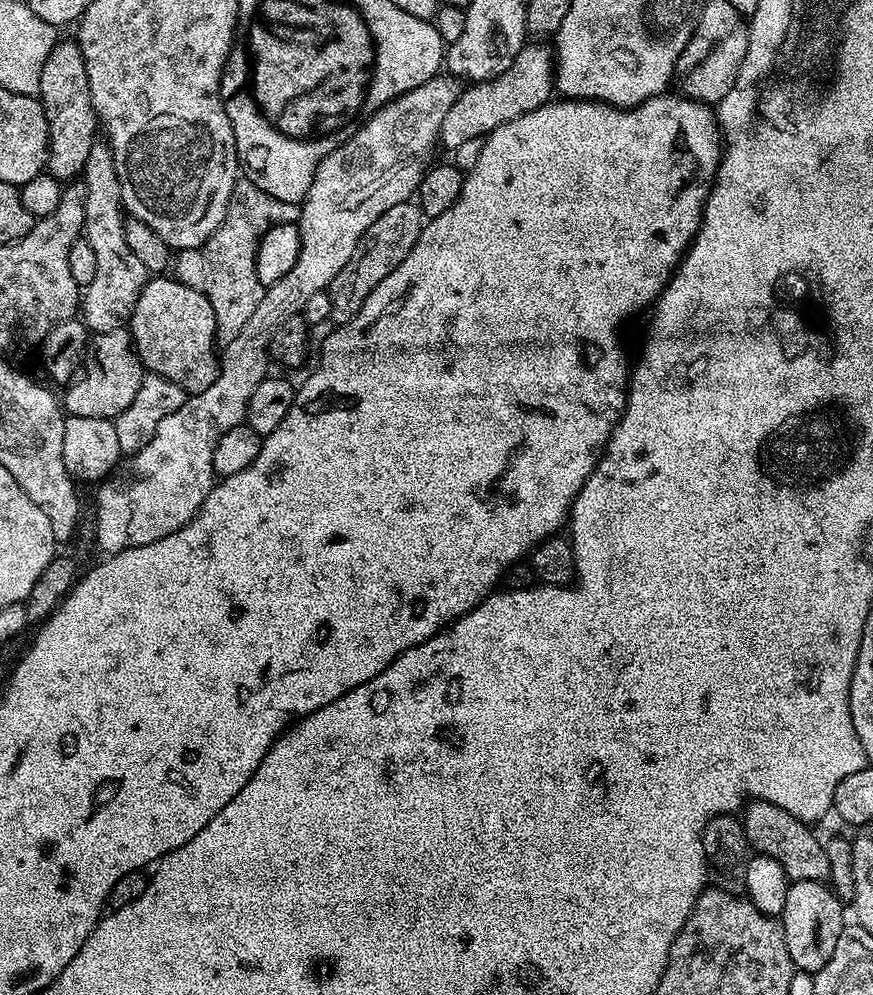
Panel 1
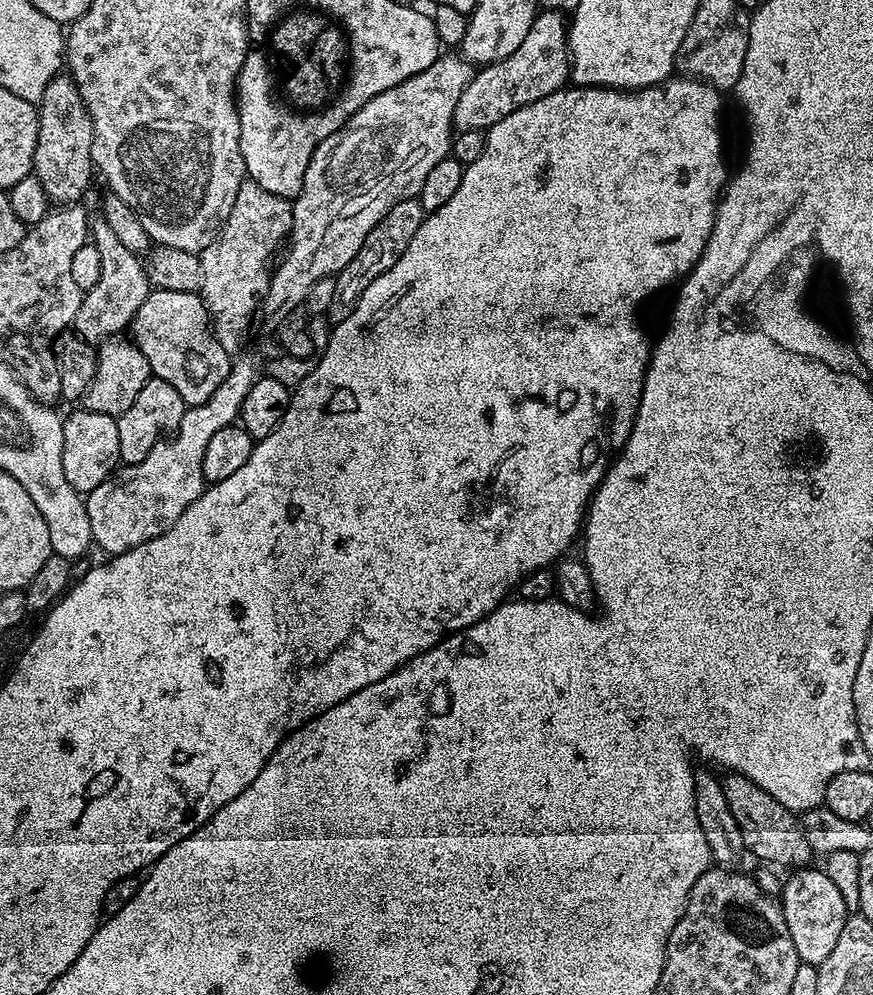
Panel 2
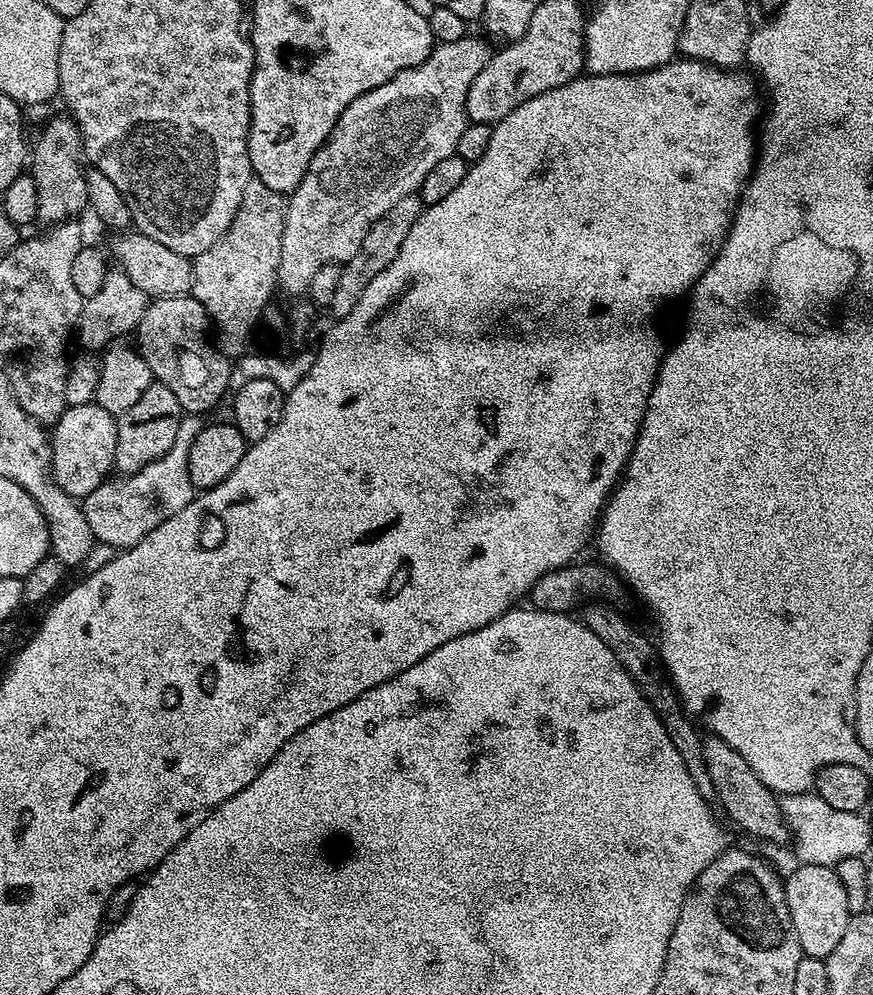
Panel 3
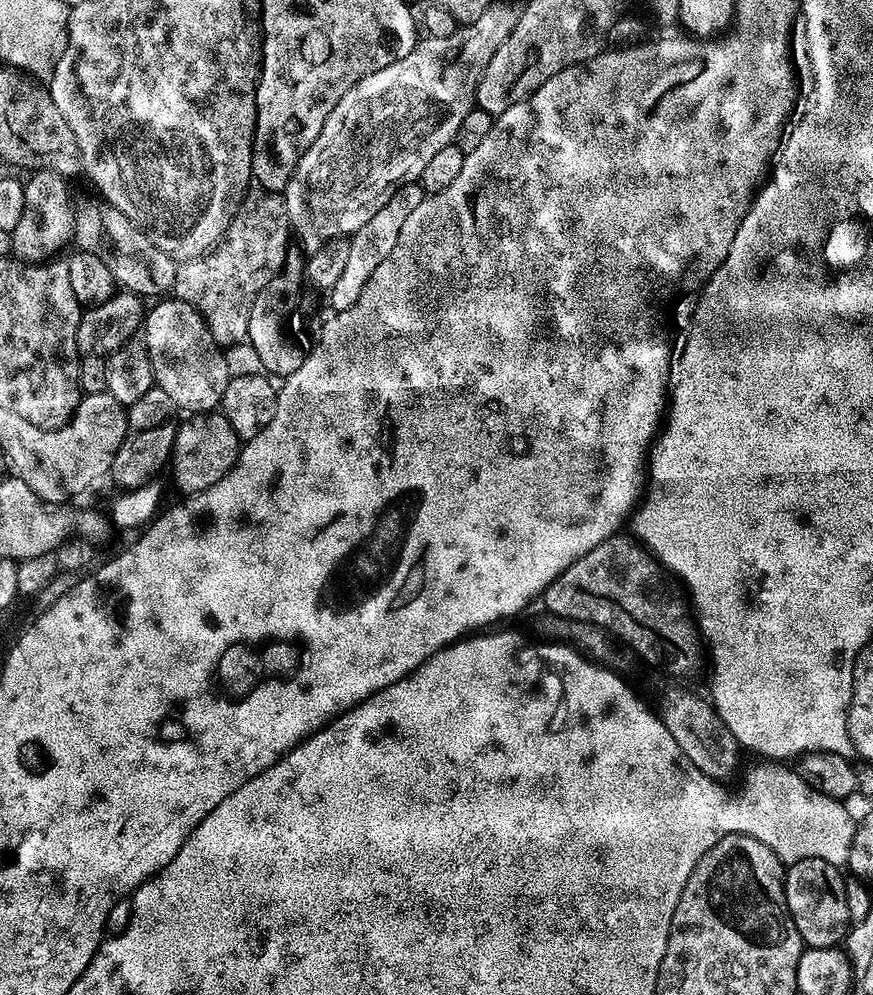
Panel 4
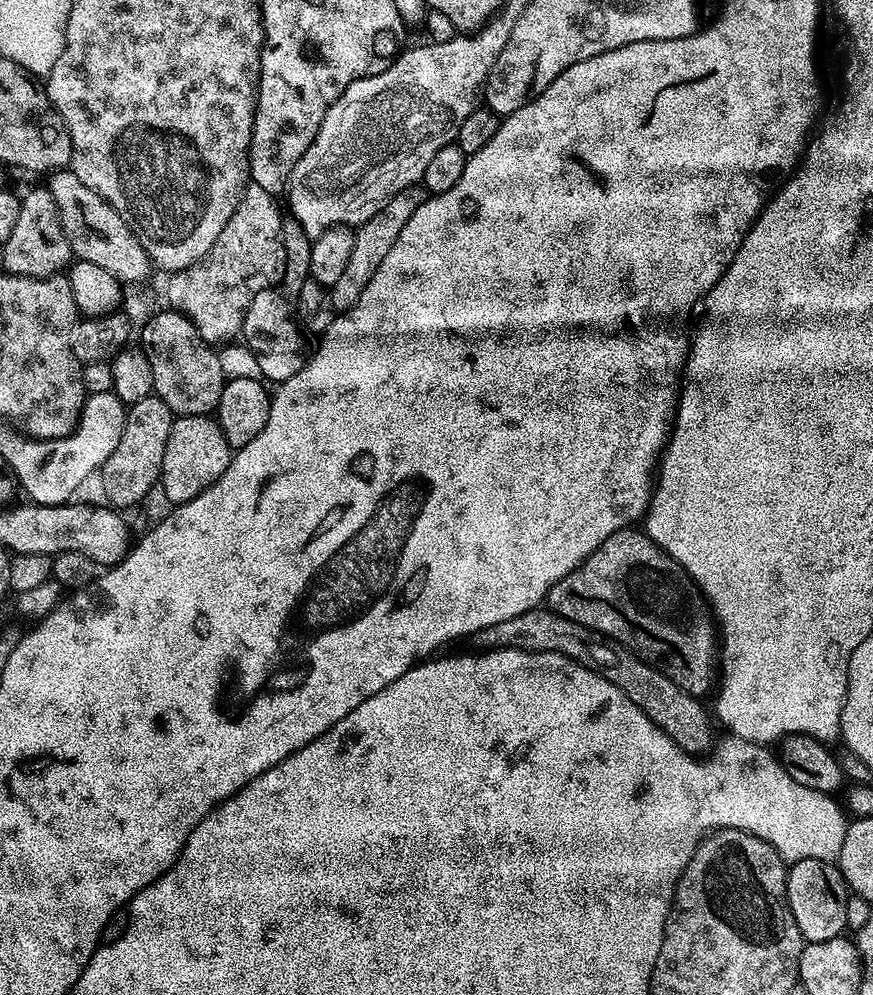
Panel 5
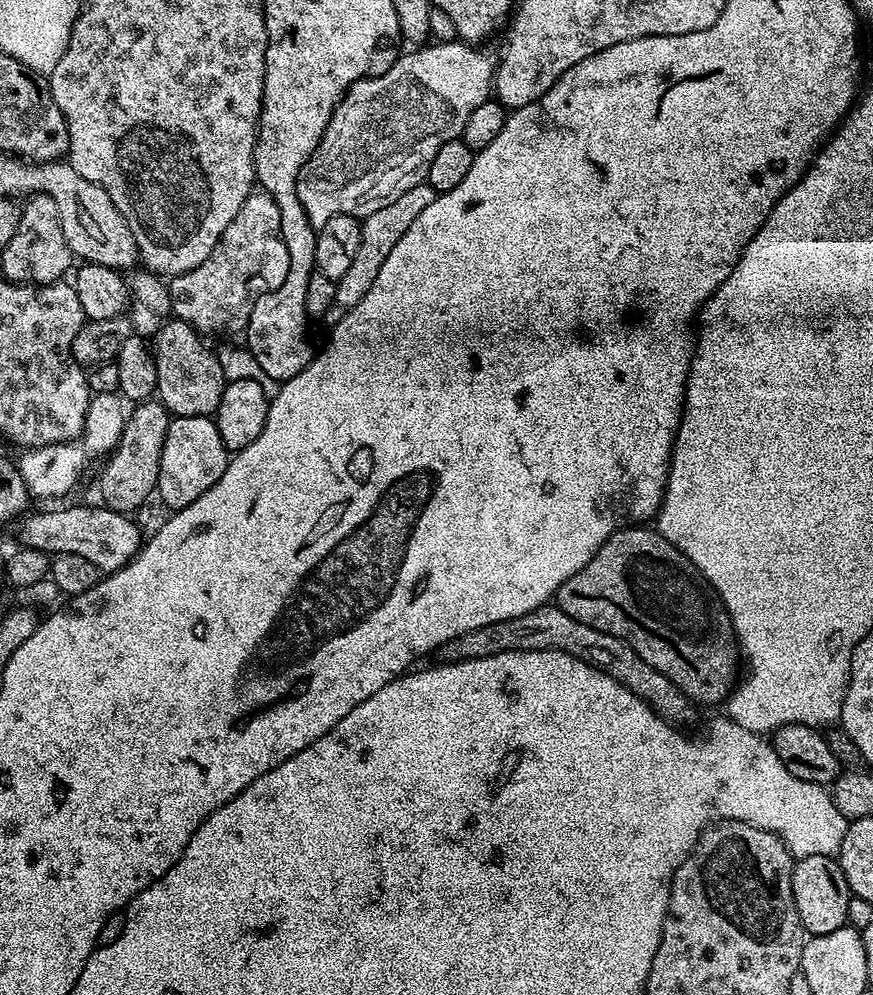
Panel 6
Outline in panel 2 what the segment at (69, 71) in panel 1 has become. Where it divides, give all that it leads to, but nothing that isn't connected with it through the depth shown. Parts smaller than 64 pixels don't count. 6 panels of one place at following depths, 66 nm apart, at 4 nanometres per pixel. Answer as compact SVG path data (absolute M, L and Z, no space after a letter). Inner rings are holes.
M57 74L46 86L44 99L39 101L38 146L34 150L32 171L42 182L49 201L67 206L83 201L84 191L94 177L92 162L92 123L86 106L80 100L78 86L71 75Z

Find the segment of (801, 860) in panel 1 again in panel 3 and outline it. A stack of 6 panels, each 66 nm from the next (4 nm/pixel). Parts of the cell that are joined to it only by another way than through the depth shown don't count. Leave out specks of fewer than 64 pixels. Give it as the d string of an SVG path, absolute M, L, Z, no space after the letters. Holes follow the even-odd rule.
M709 735L704 740L705 764L709 768L710 779L716 791L715 799L724 807L724 812L745 832L756 840L769 840L772 844L787 845L790 833L784 819L781 803L777 793L772 792L757 778L754 770L726 742L722 742L714 735Z

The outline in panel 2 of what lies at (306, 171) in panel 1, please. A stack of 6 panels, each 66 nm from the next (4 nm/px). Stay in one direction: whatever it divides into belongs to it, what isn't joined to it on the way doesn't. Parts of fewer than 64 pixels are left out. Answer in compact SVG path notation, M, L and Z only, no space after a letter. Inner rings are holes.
M276 48L268 58L262 58L258 62L252 60L256 54L246 54L242 70L236 79L237 85L242 86L242 100L246 102L240 120L240 149L244 159L244 170L247 179L258 182L270 190L270 194L288 196L288 182L303 182L306 174L306 166L314 154L314 150L322 140L327 140L339 132L348 122L349 116L343 108L329 107L326 114L312 114L316 112L305 112L300 106L298 108L265 108L260 92L266 100L272 100L276 92L283 93L292 84L292 73L298 71L298 64L286 54ZM252 64L254 74L248 80ZM308 113L308 114L304 114Z

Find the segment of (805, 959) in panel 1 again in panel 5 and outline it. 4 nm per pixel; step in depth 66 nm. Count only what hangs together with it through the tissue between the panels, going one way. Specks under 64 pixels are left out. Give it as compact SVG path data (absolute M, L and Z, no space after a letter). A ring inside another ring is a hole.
M806 858L788 868L788 905L798 930L810 944L821 944L841 935L847 929L846 902L850 895L839 867L831 860Z

